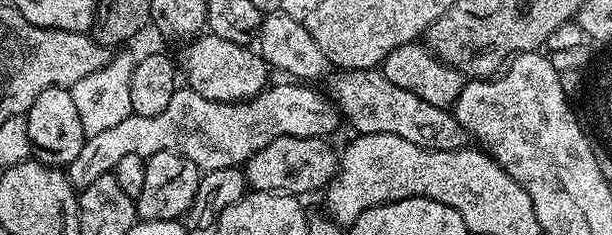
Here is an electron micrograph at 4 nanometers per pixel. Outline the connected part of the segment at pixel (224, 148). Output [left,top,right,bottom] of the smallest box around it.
[67,80,343,192]

